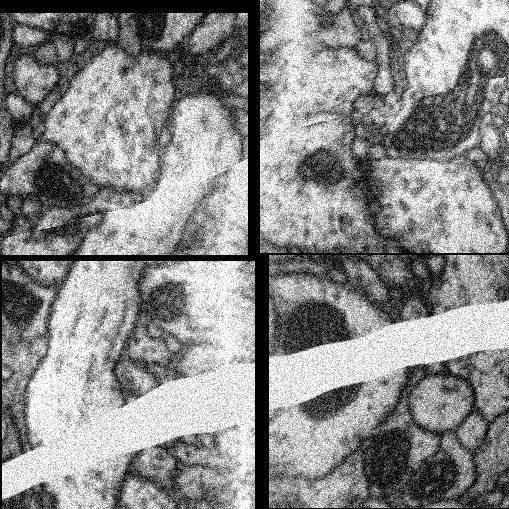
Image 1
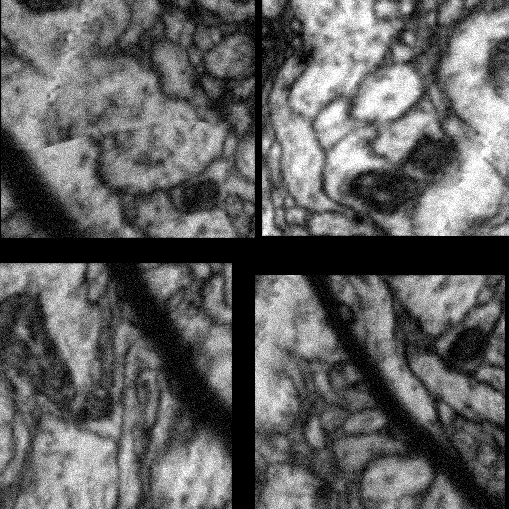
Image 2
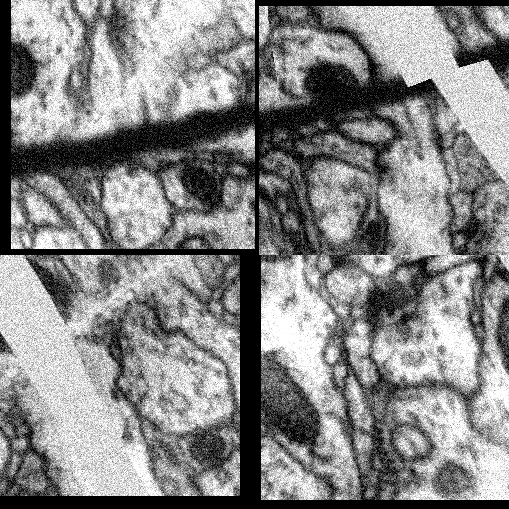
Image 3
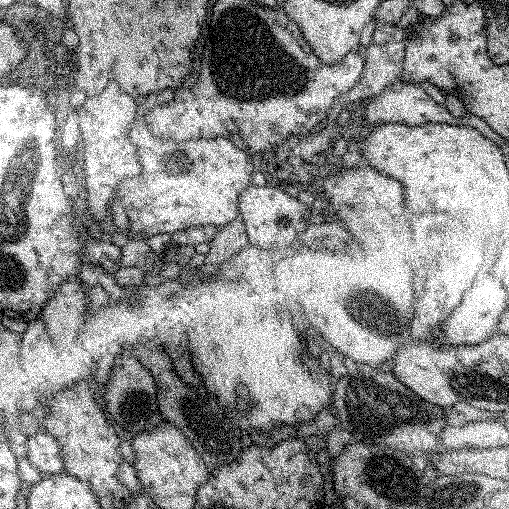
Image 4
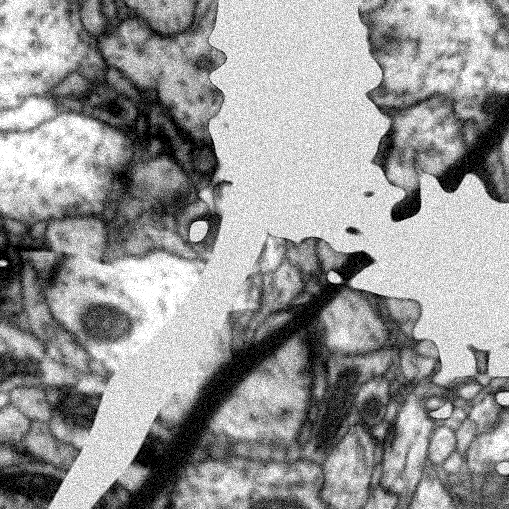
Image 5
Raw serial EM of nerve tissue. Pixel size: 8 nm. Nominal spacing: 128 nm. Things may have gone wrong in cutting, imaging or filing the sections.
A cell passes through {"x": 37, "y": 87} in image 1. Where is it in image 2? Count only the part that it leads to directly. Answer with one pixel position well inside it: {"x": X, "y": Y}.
{"x": 231, "y": 58}

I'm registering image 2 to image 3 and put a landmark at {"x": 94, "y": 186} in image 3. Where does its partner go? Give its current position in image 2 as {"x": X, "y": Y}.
{"x": 406, "y": 194}

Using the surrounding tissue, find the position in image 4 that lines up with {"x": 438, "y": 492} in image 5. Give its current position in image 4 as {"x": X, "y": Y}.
{"x": 41, "y": 491}

